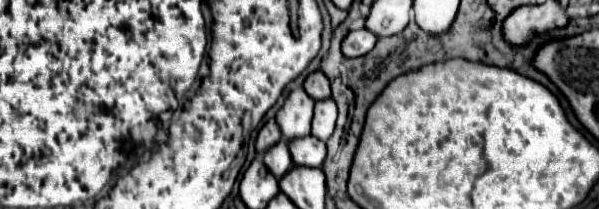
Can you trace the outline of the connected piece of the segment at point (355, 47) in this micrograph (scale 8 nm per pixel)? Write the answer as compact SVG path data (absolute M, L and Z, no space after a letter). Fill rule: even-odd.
M362 28L362 30L350 30L344 40L342 40L342 54L346 58L356 58L356 56L364 56L368 54L376 44L376 36Z

